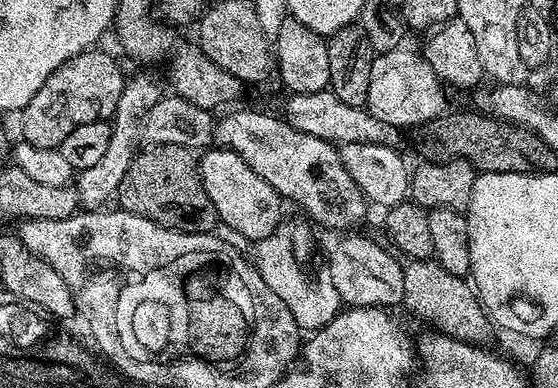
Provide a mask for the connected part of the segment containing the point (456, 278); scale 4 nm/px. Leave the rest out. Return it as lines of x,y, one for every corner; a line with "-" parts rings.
432,257
415,259
404,264
403,307
411,314
426,319
433,326
430,328
436,329
440,334
450,335
452,339
464,343
484,344
484,339
489,335
489,327
491,328
491,320
485,314
476,290
462,276
443,269
443,265
439,265

